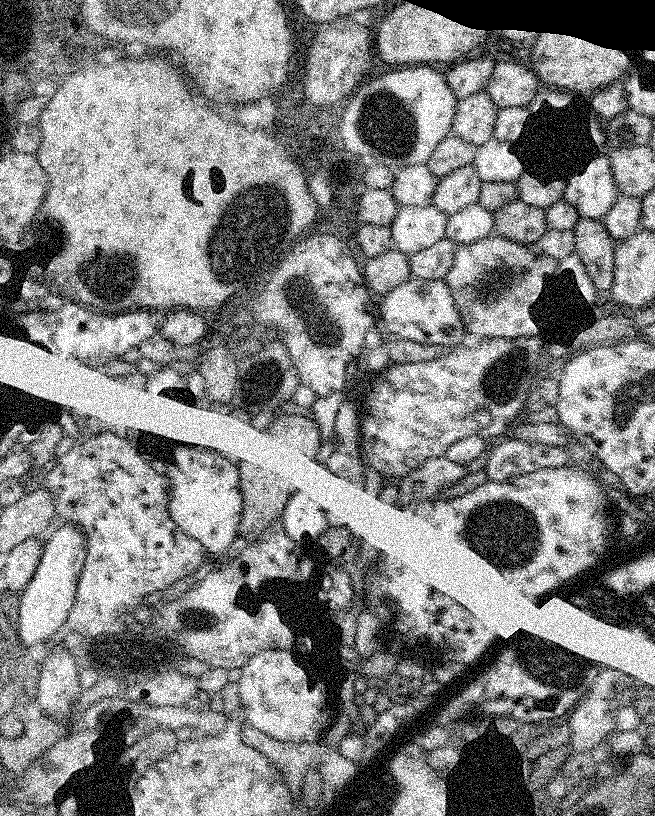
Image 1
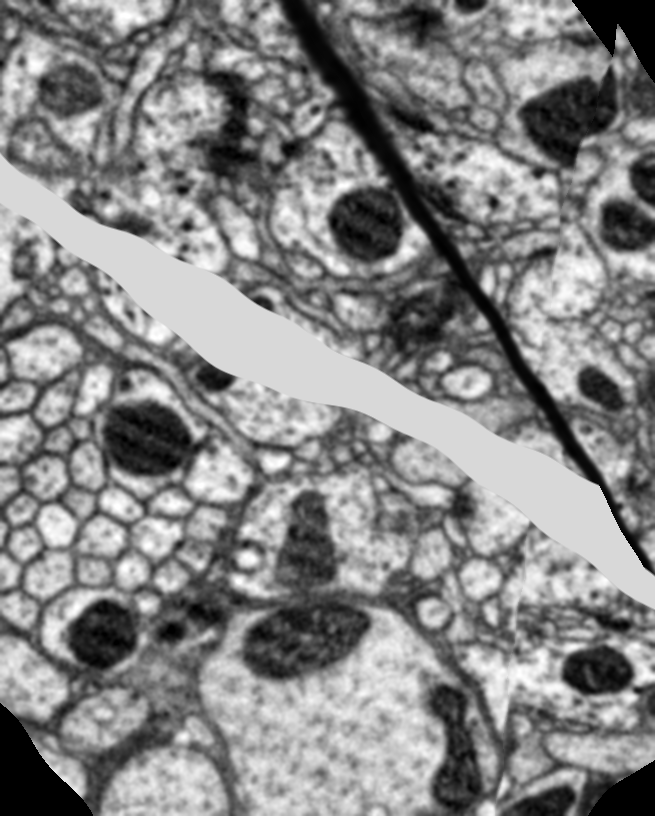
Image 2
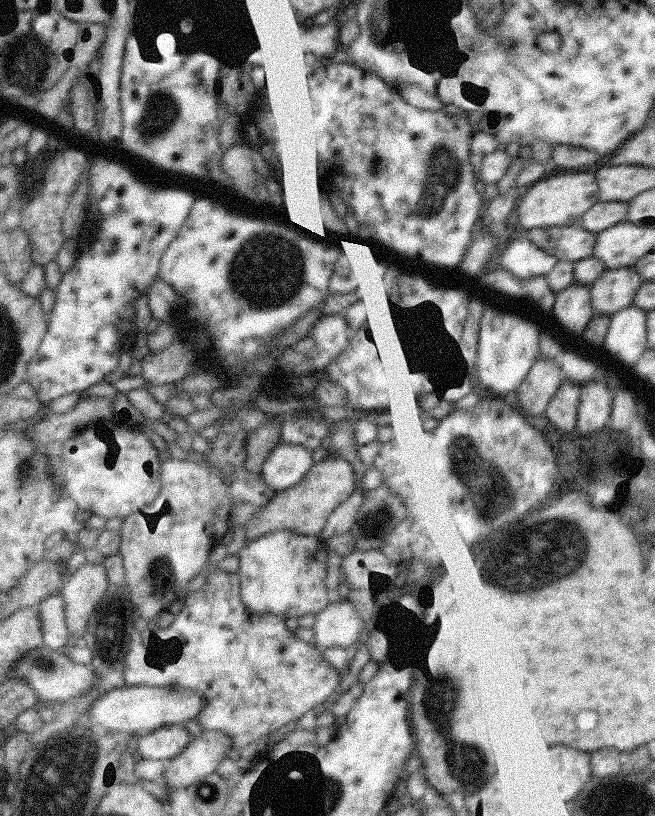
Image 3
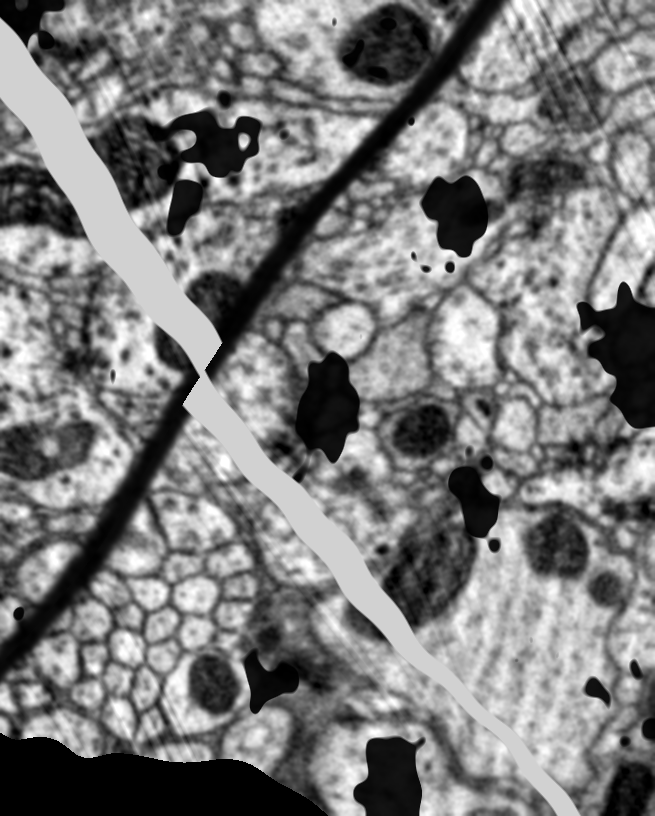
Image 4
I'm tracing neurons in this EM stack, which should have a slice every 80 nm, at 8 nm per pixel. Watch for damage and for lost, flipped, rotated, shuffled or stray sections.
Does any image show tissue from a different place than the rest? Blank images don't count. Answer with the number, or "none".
none

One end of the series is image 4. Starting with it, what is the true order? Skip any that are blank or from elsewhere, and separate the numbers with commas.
4, 1, 3, 2

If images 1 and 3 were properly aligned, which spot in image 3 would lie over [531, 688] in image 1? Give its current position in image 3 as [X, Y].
[115, 184]

